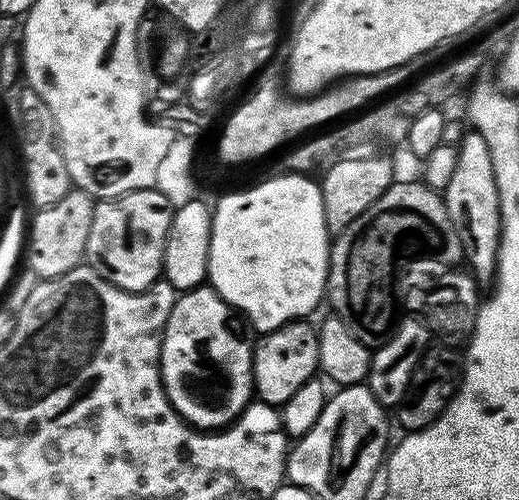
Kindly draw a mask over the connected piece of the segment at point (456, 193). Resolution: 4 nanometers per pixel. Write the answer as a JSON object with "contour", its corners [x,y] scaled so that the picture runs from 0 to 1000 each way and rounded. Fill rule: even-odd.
{"contour":[[[902,264],[881,292],[879,334],[857,376],[857,400],[865,430],[879,438],[900,434],[896,466],[904,476],[906,544],[925,572],[952,564],[961,536],[961,484],[969,472],[969,438],[958,366],[950,358],[950,326],[942,318],[942,294],[923,266]]]}

